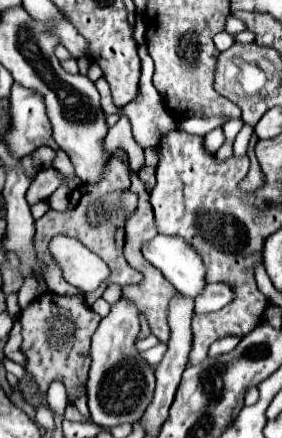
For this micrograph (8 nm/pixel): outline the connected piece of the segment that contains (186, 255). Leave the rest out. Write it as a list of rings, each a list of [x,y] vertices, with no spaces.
[[[156,235],[142,247],[144,257],[184,295],[196,299],[206,287],[206,267],[202,257],[180,237]]]

